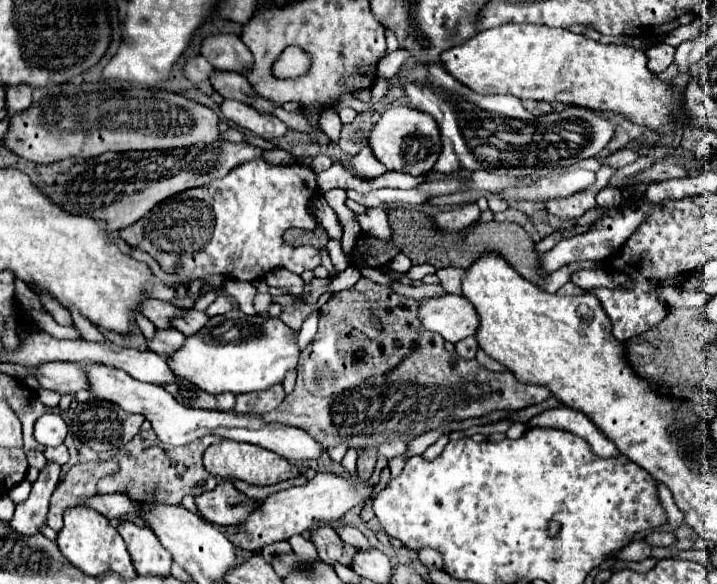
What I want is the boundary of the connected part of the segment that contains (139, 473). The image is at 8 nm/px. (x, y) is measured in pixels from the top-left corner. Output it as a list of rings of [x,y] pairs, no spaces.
[[[140,430],[120,452],[118,452],[118,462],[120,462],[120,472],[106,476],[100,480],[98,492],[102,494],[112,494],[112,492],[122,492],[128,494],[136,500],[154,500],[154,502],[164,502],[164,504],[180,504],[186,494],[198,496],[218,484],[218,480],[202,466],[202,454],[204,450],[218,442],[218,436],[204,436],[200,440],[194,440],[186,446],[170,446],[162,444],[154,430]]]

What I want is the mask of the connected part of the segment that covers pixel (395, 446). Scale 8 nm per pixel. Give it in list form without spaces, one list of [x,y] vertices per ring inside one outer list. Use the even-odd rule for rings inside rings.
[[[396,440],[396,442],[382,442],[382,444],[378,446],[378,450],[380,450],[380,456],[384,456],[386,460],[390,460],[390,458],[394,458],[394,456],[406,452],[406,442],[402,442],[402,440]]]

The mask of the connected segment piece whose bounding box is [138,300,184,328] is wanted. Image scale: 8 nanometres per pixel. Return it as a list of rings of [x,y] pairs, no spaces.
[[[146,300],[146,302],[142,302],[142,308],[138,308],[156,328],[168,328],[170,324],[168,324],[168,320],[172,318],[172,316],[176,316],[178,312],[184,312],[184,310],[180,310],[180,308],[176,308],[176,306],[172,306],[172,304],[168,304],[168,302],[160,302],[160,300]]]

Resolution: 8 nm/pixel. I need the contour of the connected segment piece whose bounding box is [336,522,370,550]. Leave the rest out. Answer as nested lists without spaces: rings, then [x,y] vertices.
[[[338,522],[336,532],[340,534],[340,538],[342,538],[344,542],[354,544],[358,550],[362,550],[362,548],[370,548],[370,542],[366,540],[366,536],[364,536],[364,534],[362,534],[358,528],[354,528],[354,526],[350,526],[350,524]]]

